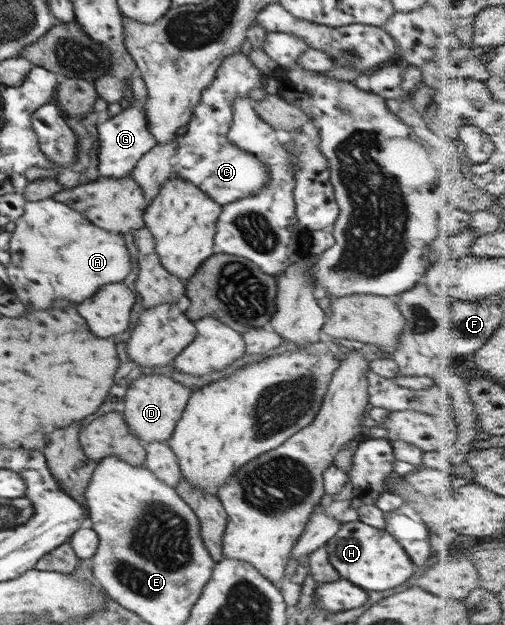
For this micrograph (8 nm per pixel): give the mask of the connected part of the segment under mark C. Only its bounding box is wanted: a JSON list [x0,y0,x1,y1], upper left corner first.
[174,51,270,206]

